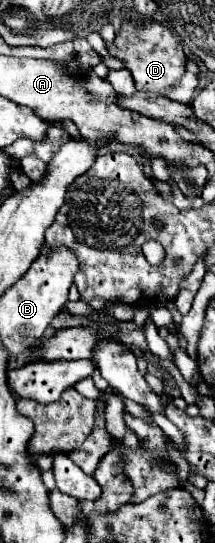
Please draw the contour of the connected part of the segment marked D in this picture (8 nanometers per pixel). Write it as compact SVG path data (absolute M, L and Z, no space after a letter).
M156 21L146 25L122 23L108 53L126 63L126 69L130 69L136 81L136 89L142 91L168 93L170 89L174 89L174 83L184 75L186 69L186 55L182 51L182 45L178 43L178 37L166 25Z

